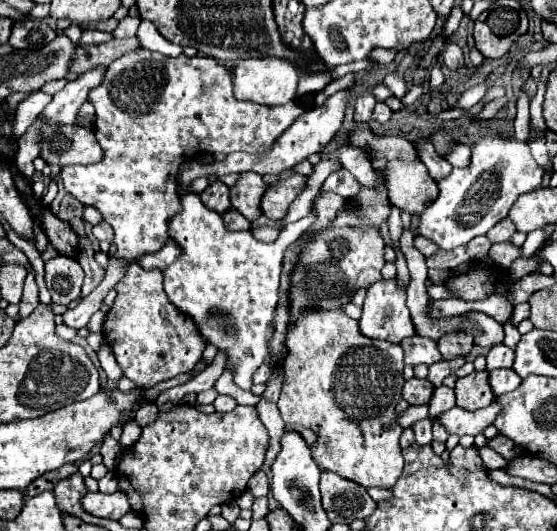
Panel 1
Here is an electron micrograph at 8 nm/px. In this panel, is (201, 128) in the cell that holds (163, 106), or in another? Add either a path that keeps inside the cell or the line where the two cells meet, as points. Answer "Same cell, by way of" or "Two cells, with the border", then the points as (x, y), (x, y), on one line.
Same cell, by way of (178, 124), (200, 127)

